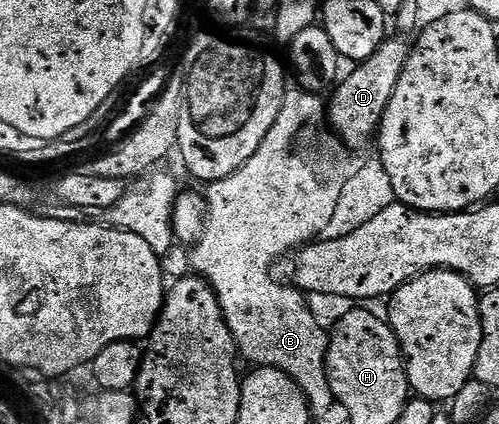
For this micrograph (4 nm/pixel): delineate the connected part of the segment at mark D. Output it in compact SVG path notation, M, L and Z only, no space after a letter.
M386 37L374 54L367 56L365 62L354 65L353 71L349 75L346 73L336 83L332 91L333 99L328 99L327 102L327 122L329 118L330 124L333 125L332 133L346 146L362 148L361 146L367 145L368 142L370 145L371 139L378 133L383 116L387 112L387 104L395 92L395 84L399 84L399 76L409 59L410 49L410 43L404 37Z

